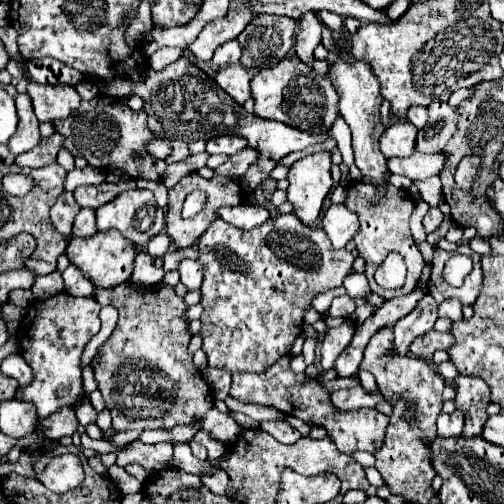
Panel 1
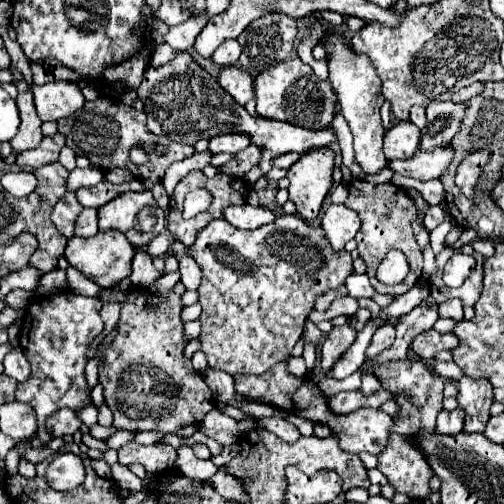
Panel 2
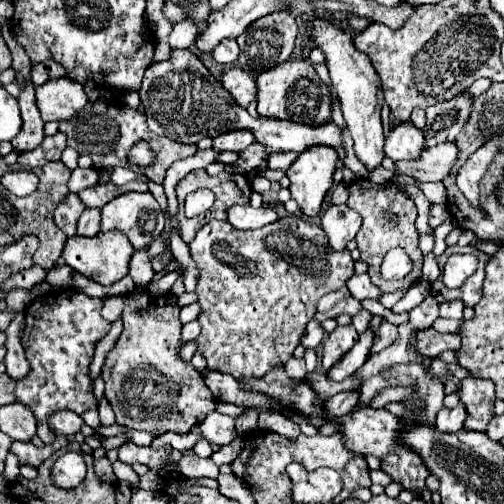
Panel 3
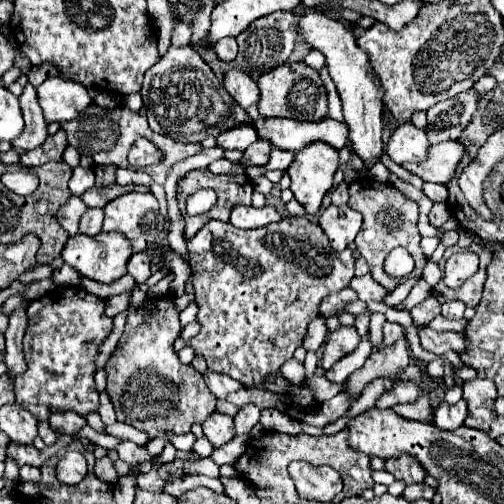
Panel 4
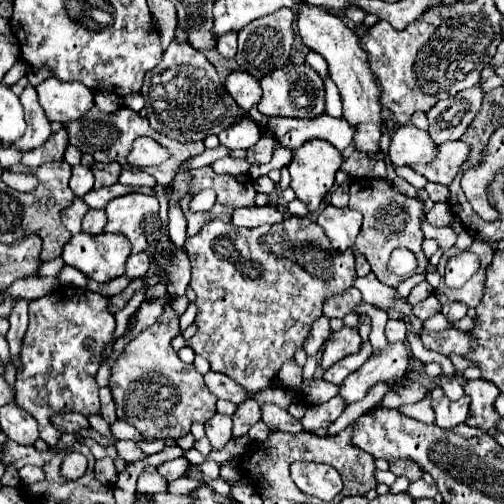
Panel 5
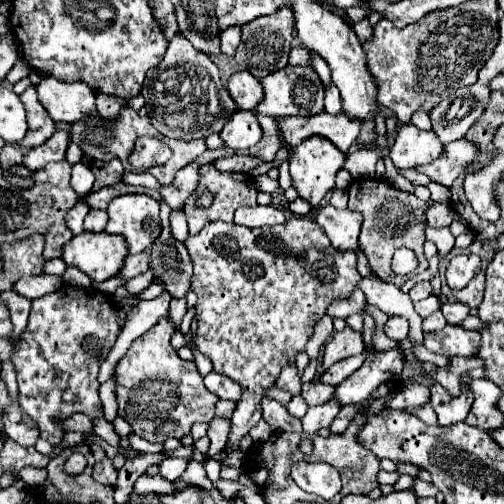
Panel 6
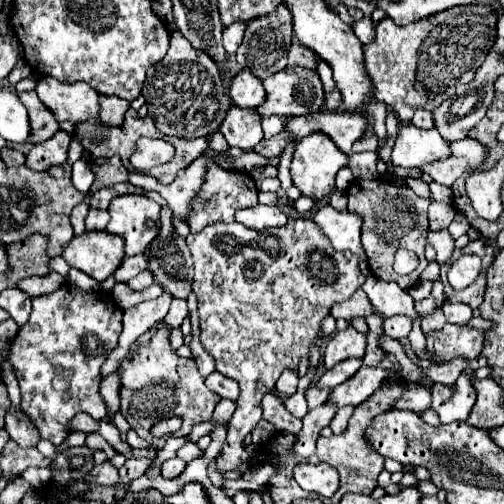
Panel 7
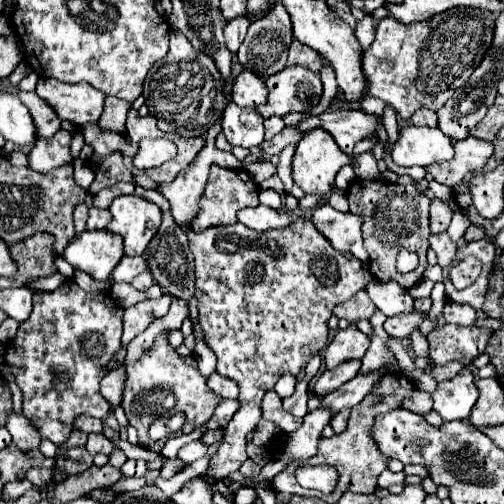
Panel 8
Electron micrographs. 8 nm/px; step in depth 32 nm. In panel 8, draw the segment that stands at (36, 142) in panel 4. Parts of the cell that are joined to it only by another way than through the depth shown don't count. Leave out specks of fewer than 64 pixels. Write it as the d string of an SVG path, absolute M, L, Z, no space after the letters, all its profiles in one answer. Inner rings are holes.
M18 92L18 96L32 114L38 138L50 138L60 130L60 120L58 120L56 112L44 100L40 100L40 96L36 96L36 92Z

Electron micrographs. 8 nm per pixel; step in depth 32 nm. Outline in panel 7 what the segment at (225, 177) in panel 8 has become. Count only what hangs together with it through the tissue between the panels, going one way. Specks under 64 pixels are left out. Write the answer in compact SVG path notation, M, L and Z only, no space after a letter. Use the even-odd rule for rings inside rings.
M210 164L208 172L204 176L204 184L200 186L200 196L190 204L192 210L188 214L188 226L190 232L196 234L204 226L214 224L214 222L234 222L234 212L238 208L248 208L258 204L258 188L252 180L250 174L246 172L234 172L234 170L222 170L218 164Z

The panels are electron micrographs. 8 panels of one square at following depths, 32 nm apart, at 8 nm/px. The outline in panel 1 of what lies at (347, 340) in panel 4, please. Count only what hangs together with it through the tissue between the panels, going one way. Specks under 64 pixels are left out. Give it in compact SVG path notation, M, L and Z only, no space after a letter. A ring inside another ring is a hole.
M346 320L342 326L338 328L332 328L326 332L324 340L322 340L322 368L324 370L330 370L334 368L334 362L336 358L340 356L340 352L350 344L354 336L354 326L352 326L352 320Z

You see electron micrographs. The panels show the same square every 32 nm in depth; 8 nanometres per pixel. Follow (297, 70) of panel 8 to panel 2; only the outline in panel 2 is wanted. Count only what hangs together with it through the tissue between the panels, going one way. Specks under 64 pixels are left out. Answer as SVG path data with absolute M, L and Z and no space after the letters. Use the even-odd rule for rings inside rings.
M288 58L254 78L254 96L256 96L256 114L270 120L282 120L296 124L300 128L328 128L336 114L336 92L330 82L320 80L308 64L300 58Z

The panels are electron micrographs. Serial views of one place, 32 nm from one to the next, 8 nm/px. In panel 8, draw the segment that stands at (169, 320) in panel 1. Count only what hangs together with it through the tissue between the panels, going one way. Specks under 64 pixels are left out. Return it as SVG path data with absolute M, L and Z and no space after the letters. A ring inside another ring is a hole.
M162 332L154 338L152 348L144 350L144 354L128 364L126 368L126 382L124 382L124 394L122 394L122 408L126 412L128 422L138 430L138 436L144 444L150 442L148 428L150 424L160 416L174 416L176 412L182 412L186 416L182 434L190 434L196 426L202 426L212 418L214 408L222 400L206 386L206 378L198 372L198 364L193 356L182 357L176 354L176 350L168 344L168 334Z

